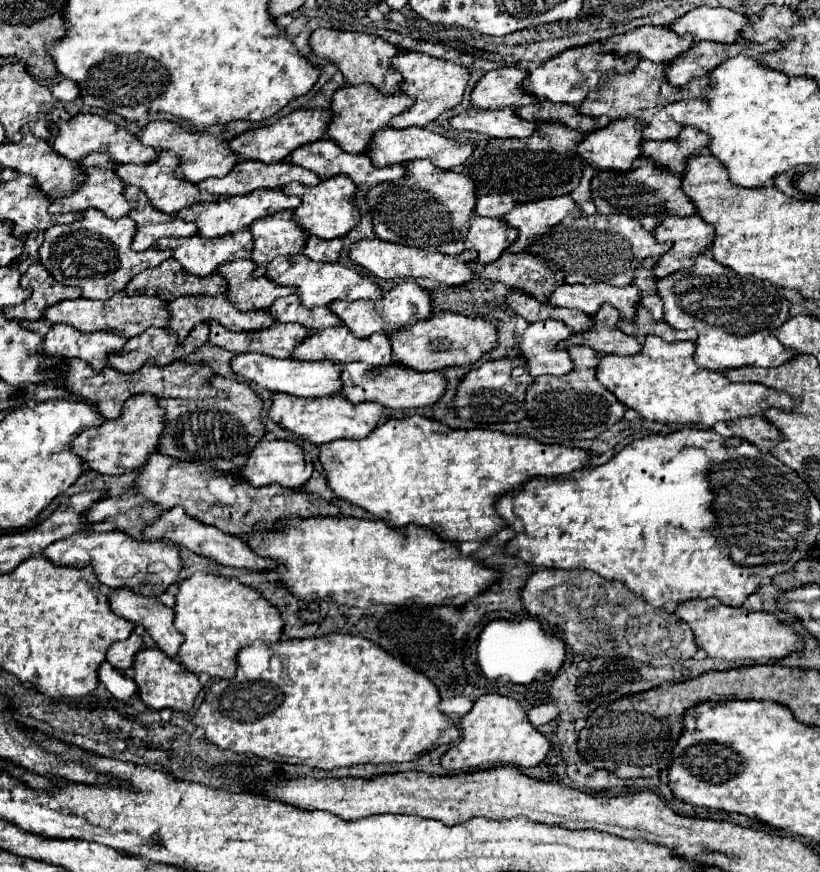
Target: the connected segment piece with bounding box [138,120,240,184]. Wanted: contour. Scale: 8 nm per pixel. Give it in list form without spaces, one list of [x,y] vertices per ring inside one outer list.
[[[150,122],[138,136],[146,146],[152,146],[156,150],[172,150],[180,156],[180,168],[178,174],[194,184],[206,180],[206,178],[224,178],[238,162],[240,156],[232,154],[228,142],[220,136],[208,134],[208,132],[190,132],[186,128],[182,128],[180,124],[174,122]]]

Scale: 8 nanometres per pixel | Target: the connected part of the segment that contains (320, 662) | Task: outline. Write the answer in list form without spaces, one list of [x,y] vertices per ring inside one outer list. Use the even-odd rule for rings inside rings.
[[[330,632],[296,642],[280,640],[270,644],[270,648],[270,666],[258,680],[248,680],[238,668],[236,678],[220,680],[210,686],[202,706],[192,718],[196,726],[206,730],[206,738],[222,750],[252,752],[272,762],[332,770],[362,762],[410,762],[437,746],[452,744],[460,738],[460,726],[438,708],[442,702],[438,686],[424,674],[418,674],[410,664],[382,650],[376,642]]]

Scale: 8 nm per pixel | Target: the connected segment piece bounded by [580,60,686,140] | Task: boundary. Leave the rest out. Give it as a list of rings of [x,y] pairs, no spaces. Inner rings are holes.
[[[642,60],[632,74],[620,74],[620,78],[608,78],[596,94],[590,94],[584,100],[584,106],[580,106],[580,112],[590,114],[594,118],[598,116],[608,116],[610,120],[626,118],[626,116],[638,116],[644,122],[648,122],[648,128],[644,130],[644,140],[674,140],[678,138],[682,126],[676,124],[666,112],[662,112],[662,100],[664,104],[668,102],[678,102],[684,100],[686,96],[680,94],[680,88],[674,88],[666,80],[668,66],[666,64],[656,64],[650,60]]]

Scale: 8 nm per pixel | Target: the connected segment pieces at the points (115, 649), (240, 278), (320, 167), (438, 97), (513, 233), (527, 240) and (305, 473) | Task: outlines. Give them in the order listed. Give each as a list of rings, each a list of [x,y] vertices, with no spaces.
[[[136,632],[130,634],[130,638],[116,642],[110,646],[108,650],[108,662],[116,668],[116,670],[128,670],[134,664],[134,656],[136,652],[142,648],[142,636],[138,636]]]
[[[248,260],[226,262],[220,266],[220,274],[228,280],[228,298],[240,310],[270,308],[276,298],[296,294],[296,286],[280,286],[268,278],[248,280]]]
[[[328,138],[294,150],[290,160],[292,164],[298,164],[306,170],[316,172],[318,176],[332,178],[338,174],[346,174],[356,184],[364,184],[368,176],[374,170],[378,170],[372,164],[368,154],[348,154],[336,142],[330,142]]]
[[[402,52],[402,54],[398,54],[394,58],[394,66],[404,76],[402,92],[414,96],[416,104],[410,110],[398,114],[390,122],[392,128],[410,128],[410,126],[424,128],[426,124],[434,122],[442,112],[452,110],[454,106],[458,106],[462,102],[464,88],[466,88],[468,78],[470,78],[468,68],[464,68],[460,64],[454,64],[454,62],[448,62],[448,60],[442,60],[442,58],[420,54],[420,52]]]
[[[474,216],[466,238],[470,238],[467,249],[478,252],[478,262],[490,264],[496,262],[502,256],[502,252],[518,238],[518,230],[510,228],[500,218]]]
[[[570,196],[516,206],[516,210],[512,210],[512,214],[508,214],[506,218],[510,226],[516,226],[520,230],[520,238],[514,242],[514,248],[510,252],[526,252],[542,234],[560,224],[566,216],[582,216],[580,206]]]
[[[262,440],[260,446],[256,446],[256,450],[250,454],[246,466],[240,470],[244,480],[256,488],[268,486],[272,482],[278,482],[288,488],[302,488],[310,480],[312,472],[314,464],[306,460],[304,450],[292,440]]]

